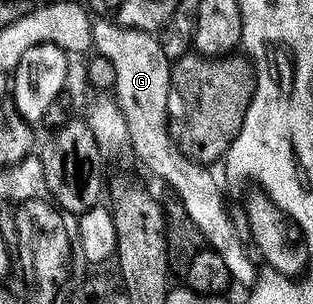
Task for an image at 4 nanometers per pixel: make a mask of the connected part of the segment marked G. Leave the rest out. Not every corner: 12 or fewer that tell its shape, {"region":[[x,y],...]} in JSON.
{"region":[[93,20],[131,152],[244,286],[259,275],[221,184],[169,132],[171,62],[152,32]]}

